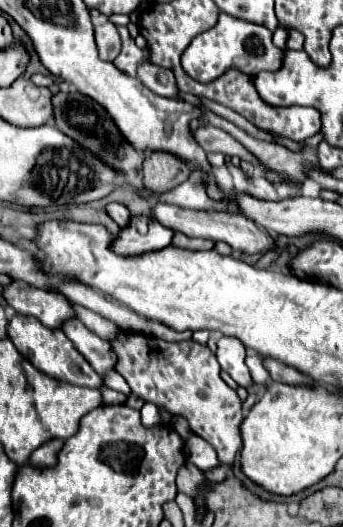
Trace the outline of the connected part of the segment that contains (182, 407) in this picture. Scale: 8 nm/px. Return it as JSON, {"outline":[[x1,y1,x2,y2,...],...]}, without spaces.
{"outline":[[119,332,115,340,109,340,109,344,117,356,115,370,127,380,131,392,157,404,157,408,163,408,173,416,187,418,191,430,207,440,221,460,219,468,205,474,207,480,225,480,225,472,233,466,235,452,241,446,239,424,243,422,243,410,237,392,221,380,221,366,215,354,205,344,195,340,167,342,135,332]]}

